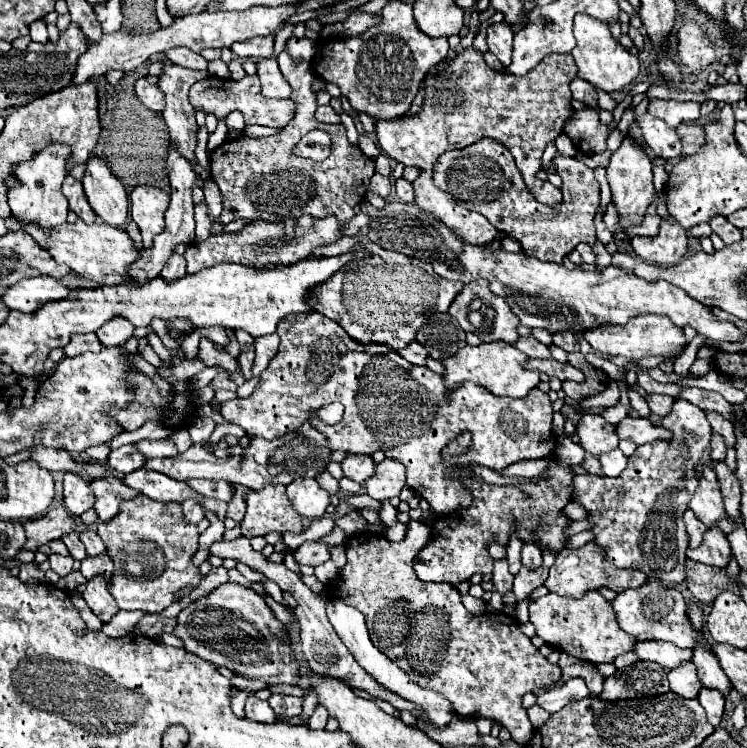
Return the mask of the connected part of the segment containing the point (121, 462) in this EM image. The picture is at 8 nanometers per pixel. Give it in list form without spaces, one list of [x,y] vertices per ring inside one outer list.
[[[124,445],[120,449],[114,449],[108,457],[108,467],[112,467],[122,475],[142,469],[144,463],[146,463],[146,457],[136,449],[136,445]]]

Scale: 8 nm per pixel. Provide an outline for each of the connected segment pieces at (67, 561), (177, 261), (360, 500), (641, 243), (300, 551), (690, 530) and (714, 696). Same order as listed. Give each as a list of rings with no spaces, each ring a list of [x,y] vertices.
[[[50,555],[50,565],[52,565],[52,571],[56,571],[60,577],[66,577],[70,571],[72,571],[72,563],[74,559],[72,557],[62,557],[62,555]]]
[[[174,253],[174,255],[168,259],[168,263],[164,265],[160,277],[166,279],[166,281],[176,281],[176,279],[182,279],[184,275],[186,275],[186,261],[184,261],[182,255],[176,255],[176,253]]]
[[[358,494],[358,495],[348,495],[344,497],[349,505],[353,506],[356,510],[360,509],[370,509],[370,510],[379,510],[381,503],[368,494]]]
[[[666,219],[656,237],[634,237],[630,243],[640,259],[654,265],[676,265],[688,251],[686,229]]]
[[[310,541],[310,543],[304,543],[300,545],[296,551],[294,551],[294,559],[298,565],[312,565],[312,567],[318,567],[322,565],[324,561],[330,559],[330,553],[328,553],[328,545],[320,543],[320,541]]]
[[[688,509],[684,513],[684,523],[686,523],[686,533],[690,539],[690,547],[698,547],[702,543],[702,535],[706,533],[706,525]]]
[[[702,689],[700,695],[698,695],[698,701],[700,705],[706,709],[706,715],[708,715],[708,721],[718,727],[720,719],[722,719],[722,713],[724,713],[724,697],[718,695],[718,691],[710,691],[710,689]]]

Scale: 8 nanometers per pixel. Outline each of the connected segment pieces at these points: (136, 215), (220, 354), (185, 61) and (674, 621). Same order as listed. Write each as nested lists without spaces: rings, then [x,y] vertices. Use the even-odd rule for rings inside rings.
[[[136,187],[130,195],[130,215],[140,227],[144,247],[152,247],[154,235],[166,229],[164,213],[168,209],[170,197],[156,187]]]
[[[202,337],[202,339],[200,339],[198,359],[200,359],[206,367],[220,365],[220,367],[224,367],[224,369],[230,371],[230,373],[232,373],[232,367],[238,367],[238,363],[236,363],[226,351],[216,349],[216,343],[214,343],[212,339],[208,339],[208,337]]]
[[[186,47],[168,49],[168,51],[164,51],[164,55],[170,63],[180,65],[180,67],[188,67],[188,69],[206,69],[208,67],[208,61],[200,53],[194,53]]]
[[[648,581],[640,589],[618,593],[616,601],[612,601],[612,607],[616,611],[620,627],[638,641],[670,641],[676,647],[694,649],[702,639],[686,615],[686,601],[682,593],[672,585],[660,581]]]

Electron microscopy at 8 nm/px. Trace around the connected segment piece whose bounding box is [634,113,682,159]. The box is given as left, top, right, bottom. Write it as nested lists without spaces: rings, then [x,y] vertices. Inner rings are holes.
[[[650,113],[634,115],[634,119],[644,133],[644,141],[650,145],[650,149],[658,157],[672,159],[682,153],[682,145],[678,143],[678,135],[674,135],[674,129],[668,127],[662,119],[658,119]]]

